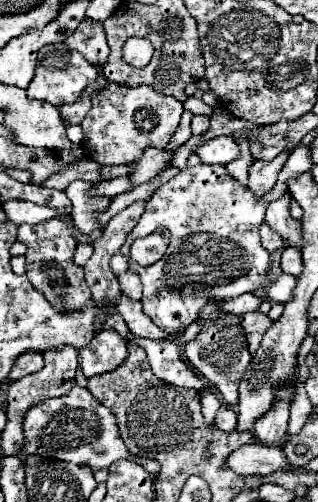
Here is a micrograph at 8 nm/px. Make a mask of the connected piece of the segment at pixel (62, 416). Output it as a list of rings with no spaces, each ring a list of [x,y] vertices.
[[[74,385],[62,397],[46,399],[34,405],[32,409],[28,409],[22,427],[24,427],[24,445],[18,453],[22,459],[26,459],[28,455],[38,455],[42,459],[54,459],[54,461],[58,459],[74,465],[84,465],[90,467],[92,471],[110,467],[114,461],[120,459],[132,459],[144,469],[148,469],[148,473],[152,475],[160,471],[158,461],[134,457],[132,453],[128,453],[124,441],[120,439],[116,417],[112,417],[112,411],[102,403],[98,403],[96,397],[92,397],[92,393],[88,393],[88,389],[80,385]]]

